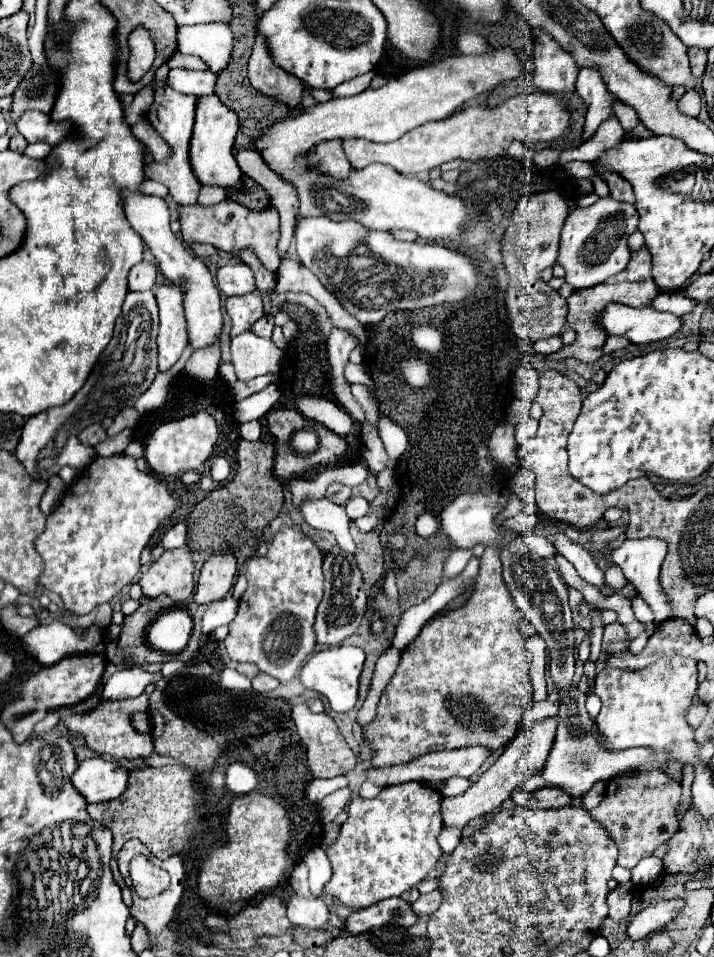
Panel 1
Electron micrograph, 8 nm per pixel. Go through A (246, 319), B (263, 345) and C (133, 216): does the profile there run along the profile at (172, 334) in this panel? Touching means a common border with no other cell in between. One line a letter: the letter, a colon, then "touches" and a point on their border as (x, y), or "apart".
A: apart
B: apart
C: touches (182, 308)

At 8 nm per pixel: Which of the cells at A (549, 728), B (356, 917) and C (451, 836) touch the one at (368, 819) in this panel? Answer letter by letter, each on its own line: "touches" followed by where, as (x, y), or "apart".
A: touches (440, 812)
B: touches (377, 902)
C: touches (438, 843)

